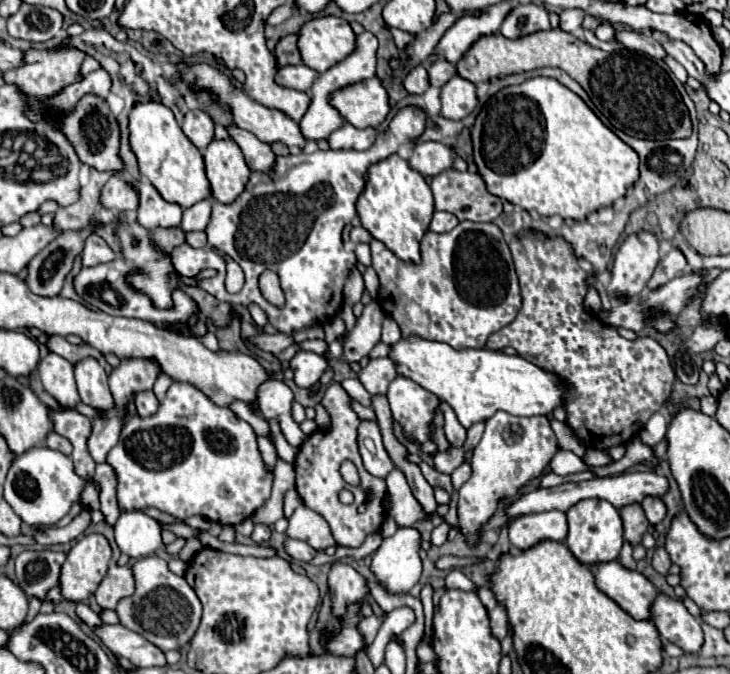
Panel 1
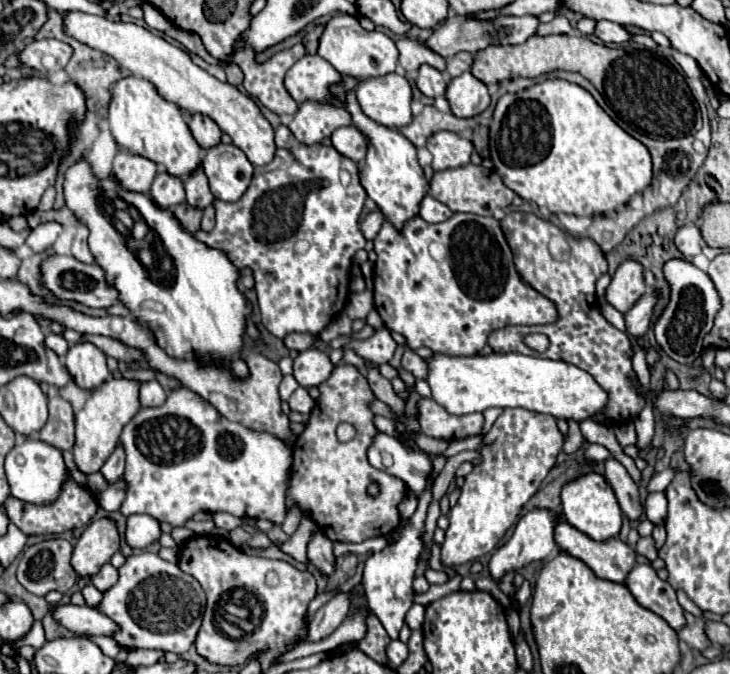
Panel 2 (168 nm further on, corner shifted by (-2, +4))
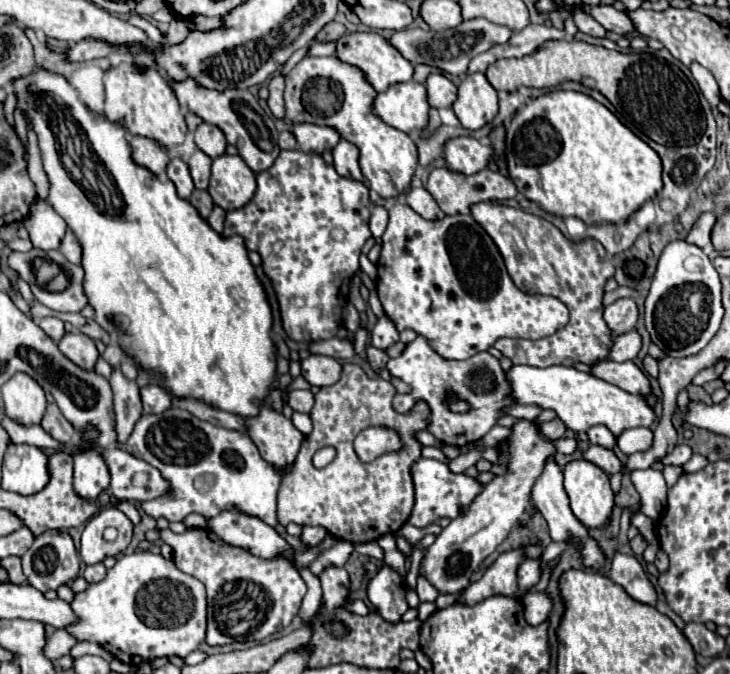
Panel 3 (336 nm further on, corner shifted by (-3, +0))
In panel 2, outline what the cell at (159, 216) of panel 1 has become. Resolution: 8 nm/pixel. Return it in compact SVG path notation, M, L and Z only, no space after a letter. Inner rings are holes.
M159 172L155 176L155 182L153 182L149 194L151 194L151 198L155 198L155 202L159 202L159 206L171 208L185 200L183 180L177 176L171 176L167 172Z

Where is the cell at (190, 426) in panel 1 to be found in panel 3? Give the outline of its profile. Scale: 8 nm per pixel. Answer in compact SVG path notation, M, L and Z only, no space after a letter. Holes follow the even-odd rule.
M170 408L164 414L144 414L130 434L124 450L136 458L144 458L156 466L164 480L170 484L164 498L140 504L140 510L154 520L166 518L168 522L182 522L188 514L196 512L204 518L214 518L220 510L240 510L252 514L262 522L276 526L276 494L282 478L292 466L276 468L264 458L258 458L254 442L238 432L204 422L186 410Z

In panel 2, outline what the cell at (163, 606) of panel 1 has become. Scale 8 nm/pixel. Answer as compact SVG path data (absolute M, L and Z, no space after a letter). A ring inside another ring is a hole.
M141 552L125 558L125 564L119 568L117 584L103 592L97 610L117 624L111 638L119 646L129 650L151 648L183 654L191 648L199 632L205 610L205 592L201 584L177 564L163 560L153 552Z

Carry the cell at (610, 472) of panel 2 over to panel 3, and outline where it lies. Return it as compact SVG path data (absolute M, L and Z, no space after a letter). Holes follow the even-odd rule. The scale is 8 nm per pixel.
M588 446L582 454L584 454L584 460L596 464L606 474L616 474L616 472L622 470L622 464L620 464L620 460L616 458L616 454L612 450L606 450L602 446Z

